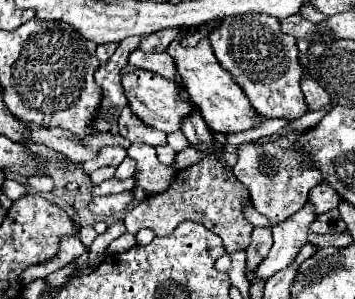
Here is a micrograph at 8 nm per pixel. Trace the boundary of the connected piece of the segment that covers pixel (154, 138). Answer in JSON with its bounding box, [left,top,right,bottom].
[119,106,167,146]

